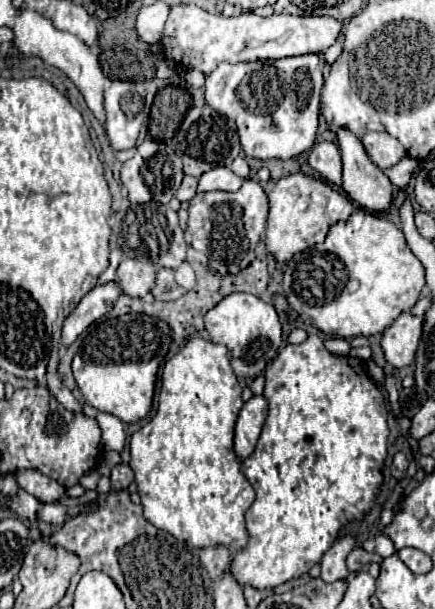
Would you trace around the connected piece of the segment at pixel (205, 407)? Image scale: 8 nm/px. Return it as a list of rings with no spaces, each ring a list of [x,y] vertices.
[[[195,337],[165,363],[157,415],[131,435],[129,465],[135,471],[135,483],[145,519],[157,529],[171,533],[177,541],[185,541],[199,549],[225,545],[231,551],[239,551],[247,545],[249,533],[245,529],[243,515],[253,503],[255,491],[241,473],[239,457],[233,451],[233,427],[241,405],[241,385],[229,365],[225,345]]]

